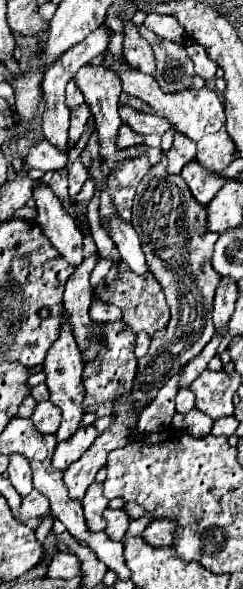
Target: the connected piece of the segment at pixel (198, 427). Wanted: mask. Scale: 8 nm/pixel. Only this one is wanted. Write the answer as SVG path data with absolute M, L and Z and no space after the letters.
M194 408L184 416L184 430L192 436L206 436L212 430L212 420Z

